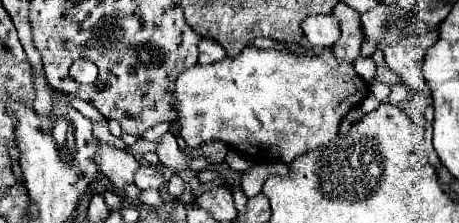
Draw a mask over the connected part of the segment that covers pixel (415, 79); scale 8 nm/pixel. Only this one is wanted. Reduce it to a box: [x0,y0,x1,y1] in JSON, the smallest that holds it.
[383,31,437,95]

